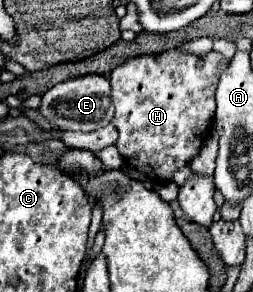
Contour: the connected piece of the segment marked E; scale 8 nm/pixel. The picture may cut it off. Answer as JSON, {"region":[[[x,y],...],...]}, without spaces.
{"region":[[[86,74],[86,76],[78,76],[78,78],[70,78],[66,82],[60,82],[42,94],[42,102],[40,102],[38,112],[48,122],[52,122],[52,126],[56,126],[60,130],[92,132],[94,128],[102,128],[114,116],[110,82],[102,74]]]}

